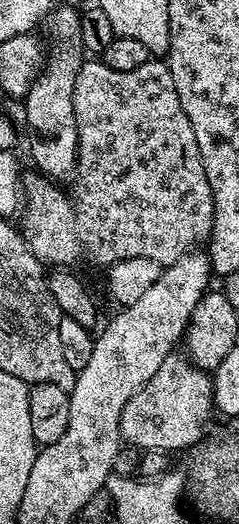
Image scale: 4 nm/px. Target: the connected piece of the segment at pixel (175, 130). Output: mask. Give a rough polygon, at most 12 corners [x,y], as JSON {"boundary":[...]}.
{"boundary":[[85,61],[75,199],[35,173],[40,263],[173,265],[213,193],[166,62]]}

